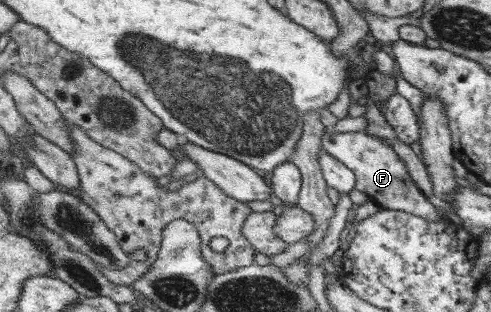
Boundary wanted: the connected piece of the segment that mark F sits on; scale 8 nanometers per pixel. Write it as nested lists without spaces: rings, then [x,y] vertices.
[[[361,131],[325,133],[322,138],[322,148],[354,172],[357,178],[355,188],[383,210],[404,211],[431,222],[443,220],[440,211],[423,196],[417,182],[411,178],[405,162],[397,156],[391,145],[387,145],[380,138],[381,136],[373,136]]]

